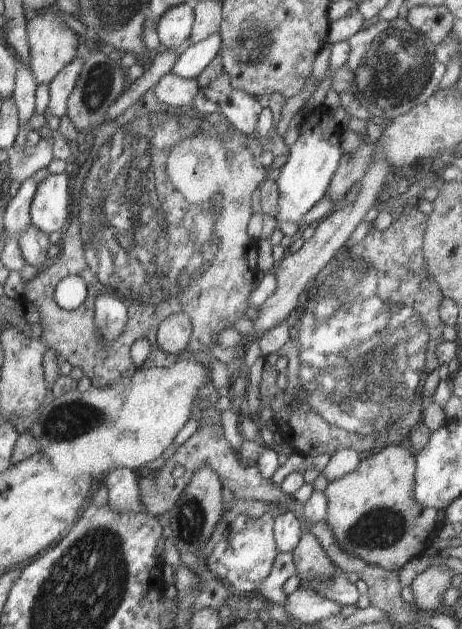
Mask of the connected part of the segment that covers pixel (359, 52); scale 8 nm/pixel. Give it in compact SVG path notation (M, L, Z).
M397 18L393 21L379 21L368 30L360 30L347 41L351 52L346 68L352 73L353 83L350 87L352 96L369 112L373 118L395 120L408 114L413 108L425 102L439 89L439 84L446 72L446 66L437 61L435 48L437 44L414 30L406 20Z

